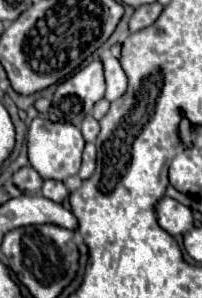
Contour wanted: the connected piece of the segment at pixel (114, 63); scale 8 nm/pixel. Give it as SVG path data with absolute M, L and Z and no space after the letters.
M103 54L101 60L103 60L103 76L105 76L105 86L107 86L105 98L109 102L113 102L119 96L123 96L123 92L127 88L125 72L123 72L123 68L121 68L121 64L119 64L119 60L115 56Z

